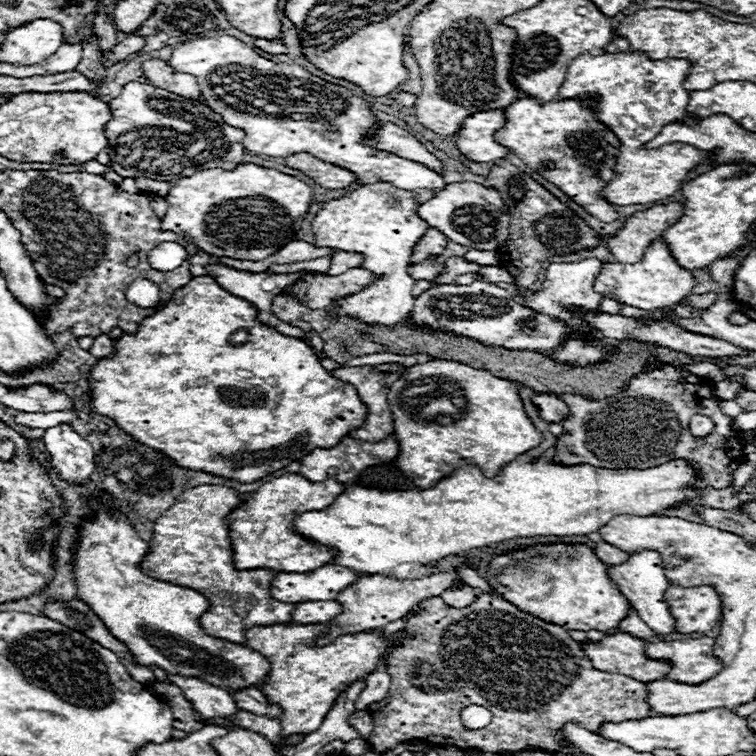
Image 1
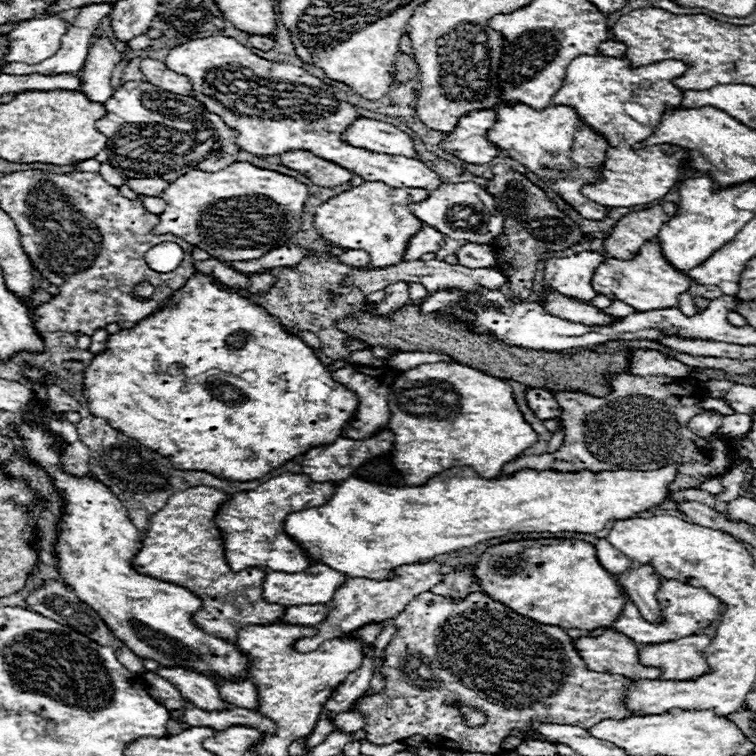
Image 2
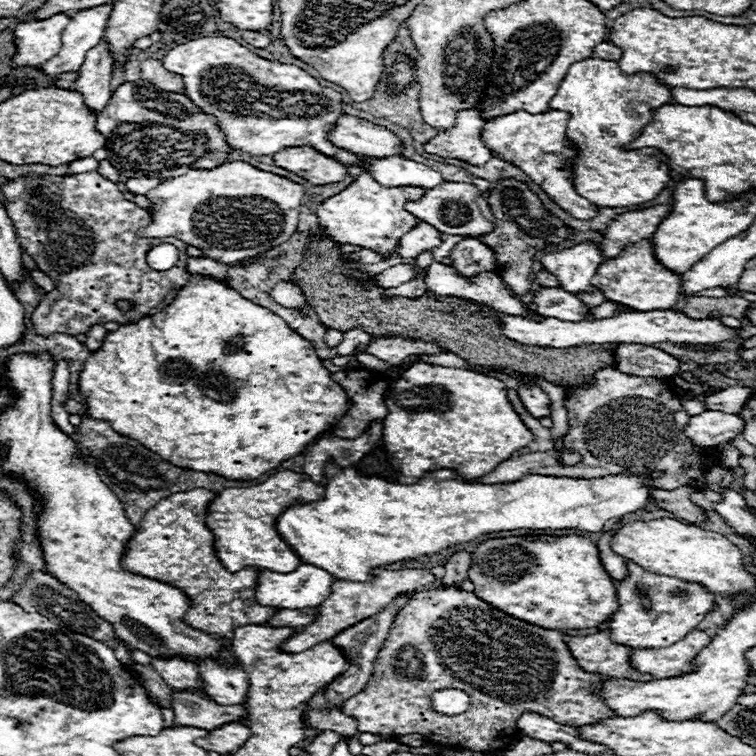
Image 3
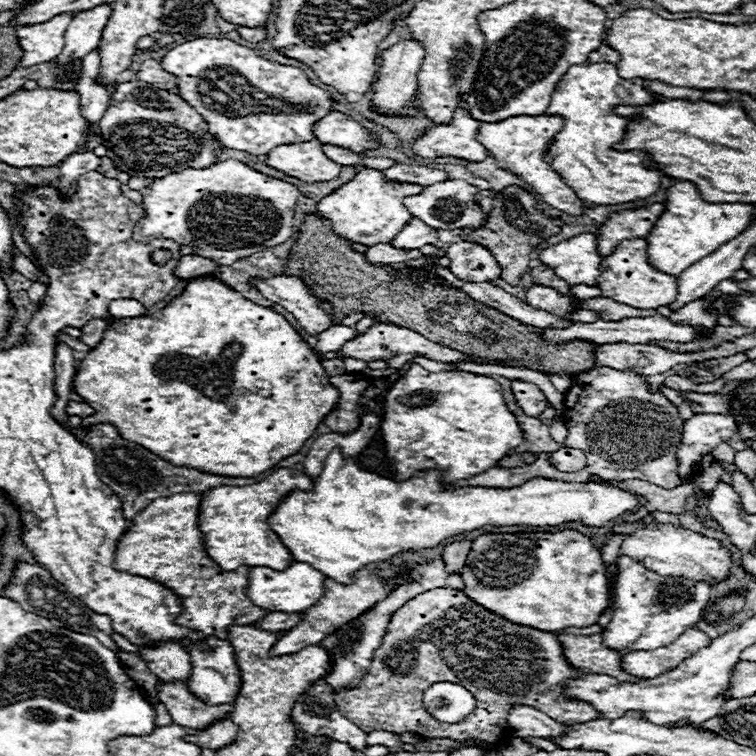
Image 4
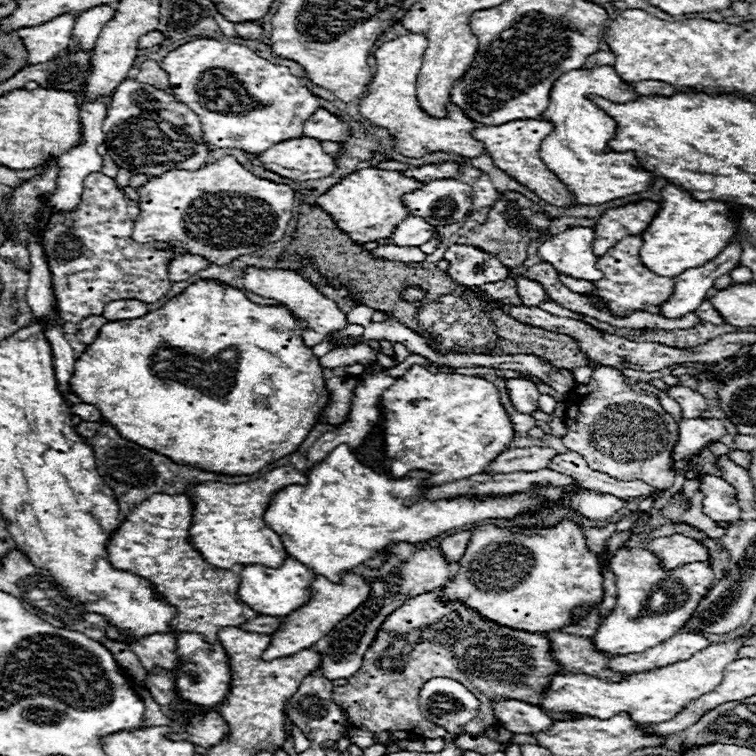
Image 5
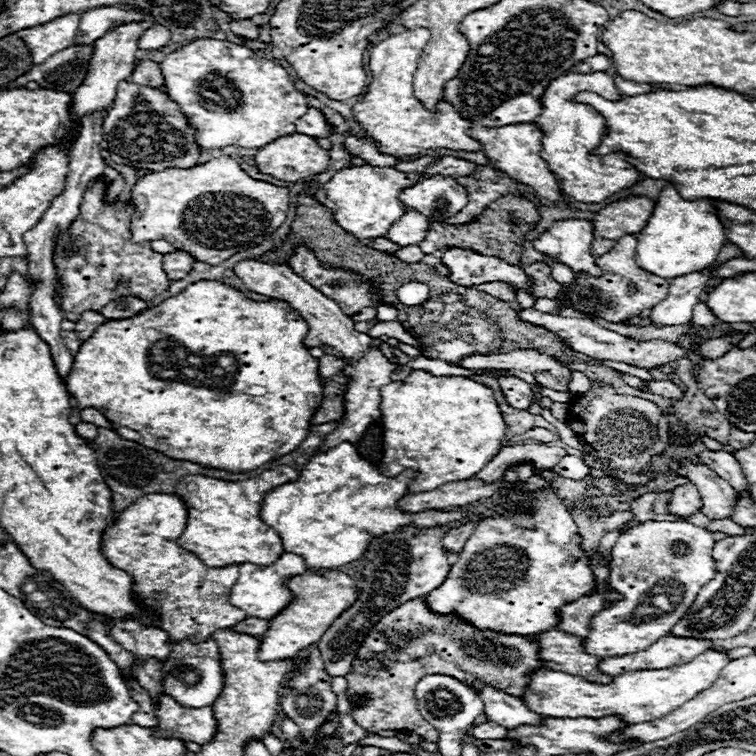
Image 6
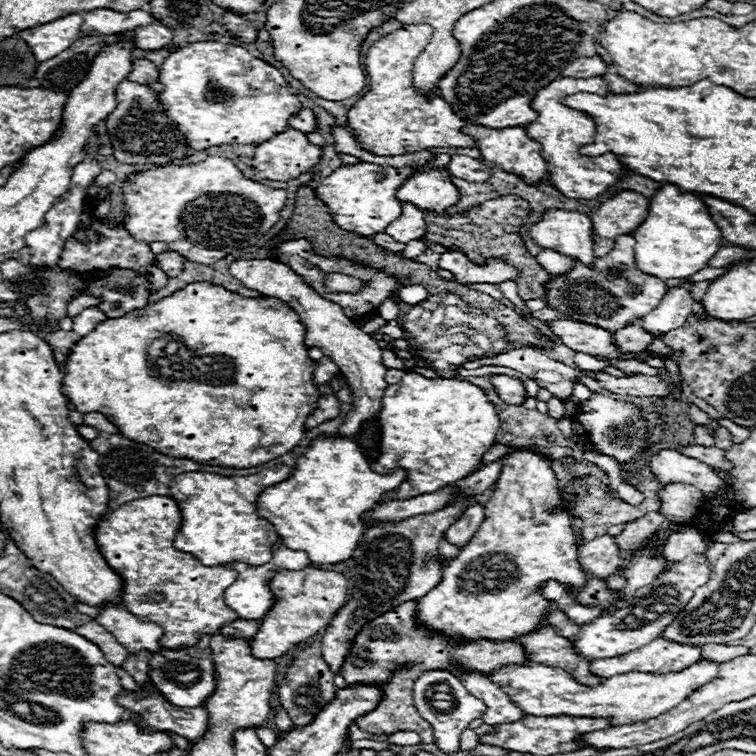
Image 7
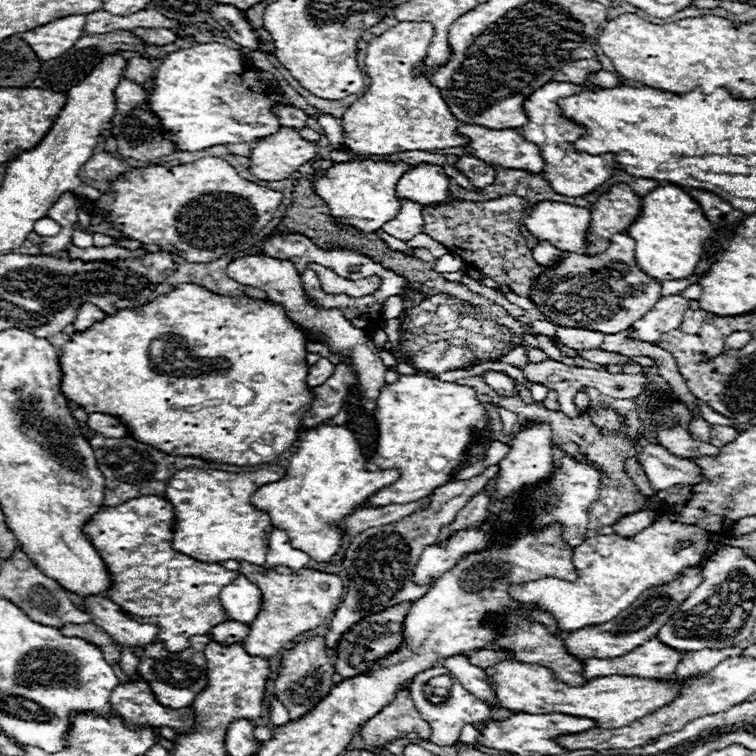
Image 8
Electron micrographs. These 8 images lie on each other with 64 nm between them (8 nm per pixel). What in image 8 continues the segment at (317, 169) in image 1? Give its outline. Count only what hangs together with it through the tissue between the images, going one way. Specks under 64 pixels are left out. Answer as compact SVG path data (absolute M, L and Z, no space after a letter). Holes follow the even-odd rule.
M280 128L278 132L250 144L248 170L260 180L290 178L304 162L316 156L312 142L300 138L294 128Z

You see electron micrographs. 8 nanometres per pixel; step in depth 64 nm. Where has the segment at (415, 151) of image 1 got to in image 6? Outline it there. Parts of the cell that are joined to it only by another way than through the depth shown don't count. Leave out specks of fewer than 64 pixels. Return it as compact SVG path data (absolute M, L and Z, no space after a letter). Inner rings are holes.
M310 108L304 116L296 120L296 130L306 136L320 136L320 138L326 138L330 134L330 126L324 122L324 116L316 108Z

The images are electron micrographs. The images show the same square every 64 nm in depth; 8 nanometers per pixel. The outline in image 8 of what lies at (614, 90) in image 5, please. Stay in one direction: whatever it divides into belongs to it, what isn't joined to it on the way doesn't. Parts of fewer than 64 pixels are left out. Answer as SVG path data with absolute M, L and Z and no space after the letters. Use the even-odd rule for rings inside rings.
M550 82L546 86L538 88L538 92L530 94L524 100L524 110L526 110L528 122L518 128L518 132L526 140L538 144L540 154L546 162L546 172L554 174L554 176L544 176L542 174L542 178L558 194L564 194L564 196L584 196L584 194L594 192L600 184L604 184L612 176L612 170L614 170L614 158L610 154L590 155L579 152L574 148L574 140L578 136L582 136L584 128L576 126L574 122L564 120L560 116L560 108L558 108L556 100L560 100L564 96L572 96L578 88L582 88L582 84L574 86L574 84L566 84L566 82Z

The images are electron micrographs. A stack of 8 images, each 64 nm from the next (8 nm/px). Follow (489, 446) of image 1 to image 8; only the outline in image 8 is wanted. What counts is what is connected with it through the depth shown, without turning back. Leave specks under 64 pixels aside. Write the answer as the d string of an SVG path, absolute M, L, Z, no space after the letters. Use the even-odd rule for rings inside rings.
M412 374L412 376L400 376L394 384L386 384L380 390L380 396L376 400L374 420L378 426L378 444L372 458L366 462L368 470L398 470L400 478L398 482L390 484L388 488L378 490L374 496L370 496L362 508L380 508L388 504L408 504L416 502L424 496L428 496L434 488L448 482L448 478L454 474L454 468L460 464L466 464L464 450L474 442L476 434L474 430L484 430L488 426L488 416L482 404L476 400L474 388L458 386L452 382L442 382L438 378L426 376L426 374Z

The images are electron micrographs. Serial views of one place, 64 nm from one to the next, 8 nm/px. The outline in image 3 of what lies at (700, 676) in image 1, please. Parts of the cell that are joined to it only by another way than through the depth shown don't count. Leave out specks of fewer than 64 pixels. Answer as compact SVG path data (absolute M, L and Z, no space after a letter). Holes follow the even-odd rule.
M694 630L666 648L638 648L638 652L632 652L630 656L630 664L634 666L634 670L642 674L652 674L654 678L690 672L690 662L702 648L710 644L710 640L712 638L706 632Z

